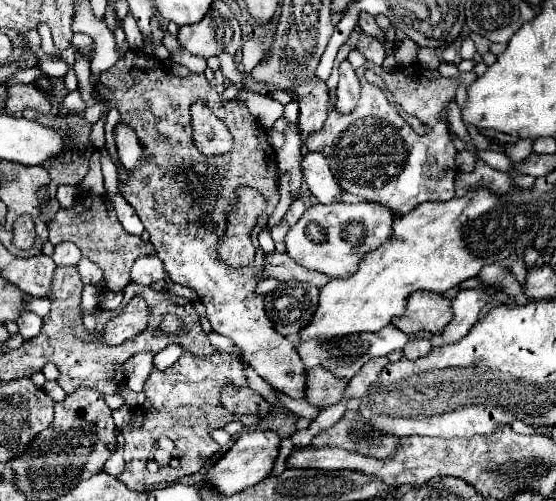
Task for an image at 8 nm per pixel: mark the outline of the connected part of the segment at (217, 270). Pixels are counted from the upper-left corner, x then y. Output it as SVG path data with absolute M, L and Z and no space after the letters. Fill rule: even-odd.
M127 51L123 59L105 71L103 85L113 91L113 99L105 103L103 115L117 109L119 123L129 125L145 147L139 167L125 169L129 179L127 183L119 183L119 189L149 231L167 275L175 283L199 293L211 327L229 337L239 347L241 357L271 387L285 391L293 399L305 399L305 365L293 343L281 337L269 323L263 297L255 295L255 285L261 279L255 279L257 273L253 269L263 267L265 253L255 253L253 265L245 265L245 269L233 269L217 257L217 241L225 237L227 213L237 201L239 187L253 187L267 199L267 209L257 219L253 239L279 203L277 161L273 147L267 143L267 133L255 133L263 131L263 127L249 113L245 101L221 101L205 75L175 77L163 61L147 53ZM195 101L203 101L229 127L235 147L227 155L205 157L195 147L189 115L189 107Z

